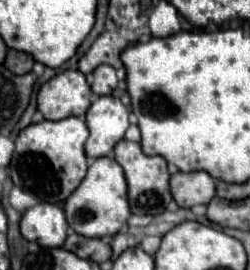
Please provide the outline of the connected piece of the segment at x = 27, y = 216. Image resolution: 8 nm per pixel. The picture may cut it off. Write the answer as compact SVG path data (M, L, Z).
M37 203L23 213L21 235L41 247L61 247L67 237L65 213L51 203Z

